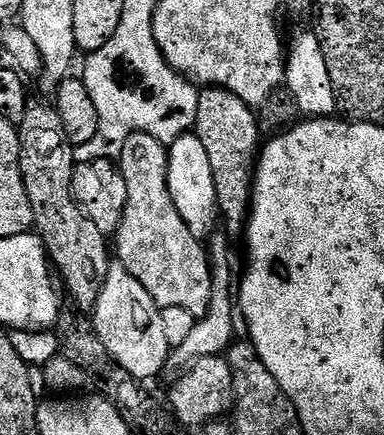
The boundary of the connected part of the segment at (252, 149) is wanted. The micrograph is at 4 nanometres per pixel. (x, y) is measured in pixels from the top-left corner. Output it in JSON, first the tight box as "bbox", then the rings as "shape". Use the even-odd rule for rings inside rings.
{"bbox":[193,89,261,239],"shape":[[[200,89],[193,133],[201,140],[209,156],[209,164],[213,167],[213,188],[217,188],[222,229],[228,238],[242,239],[247,233],[247,219],[251,216],[251,189],[255,186],[255,168],[261,149],[256,111],[228,90]]]}

